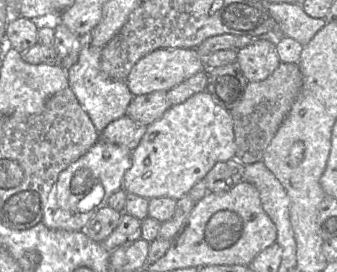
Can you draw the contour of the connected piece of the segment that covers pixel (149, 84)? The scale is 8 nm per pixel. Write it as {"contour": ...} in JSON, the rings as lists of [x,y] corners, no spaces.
{"contour":[[[161,48],[133,66],[126,84],[134,96],[169,91],[205,68],[195,48]]]}

